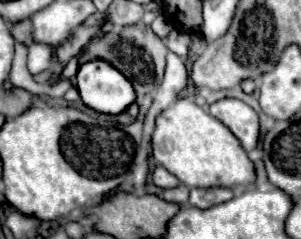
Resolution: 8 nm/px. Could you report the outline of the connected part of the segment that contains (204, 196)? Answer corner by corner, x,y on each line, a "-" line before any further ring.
210,187
210,189
190,189
190,205
198,209
208,209
212,205
230,201
234,197
232,189
226,187

